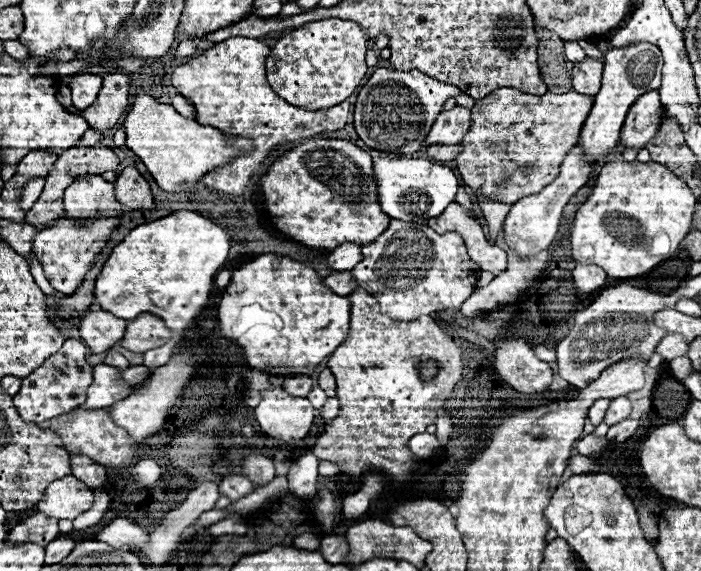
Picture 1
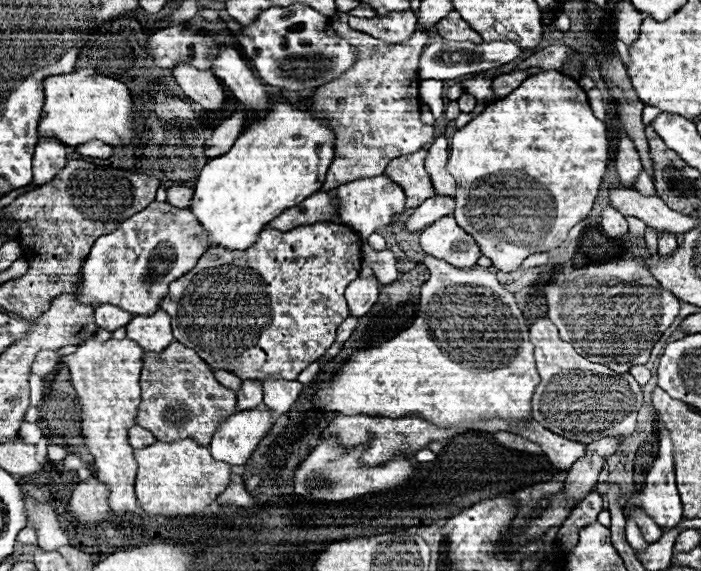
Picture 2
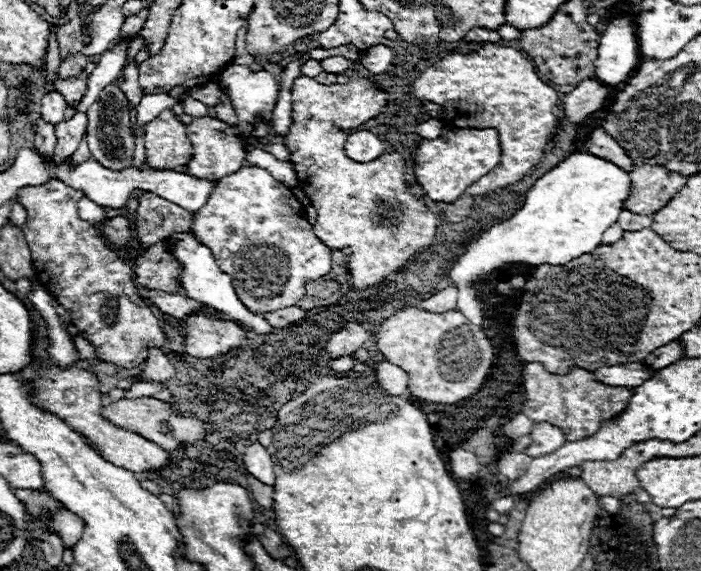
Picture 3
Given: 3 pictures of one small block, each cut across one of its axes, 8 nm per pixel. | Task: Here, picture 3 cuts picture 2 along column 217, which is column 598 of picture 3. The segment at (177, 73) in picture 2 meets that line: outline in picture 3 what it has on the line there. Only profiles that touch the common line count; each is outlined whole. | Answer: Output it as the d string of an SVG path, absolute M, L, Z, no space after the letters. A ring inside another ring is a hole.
M586 78L564 96L564 110L570 122L582 122L588 114L600 110L606 102L608 86L598 78Z

